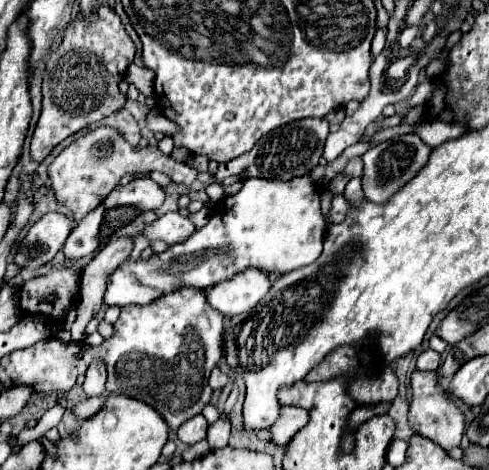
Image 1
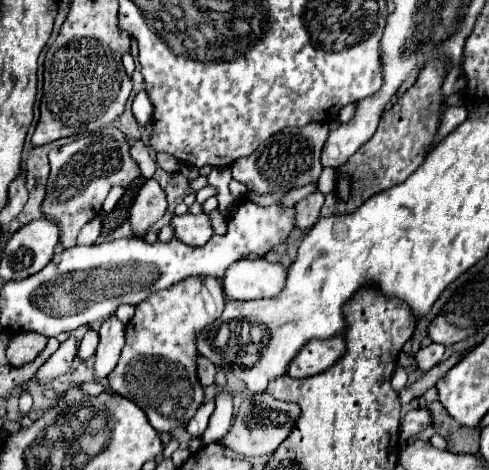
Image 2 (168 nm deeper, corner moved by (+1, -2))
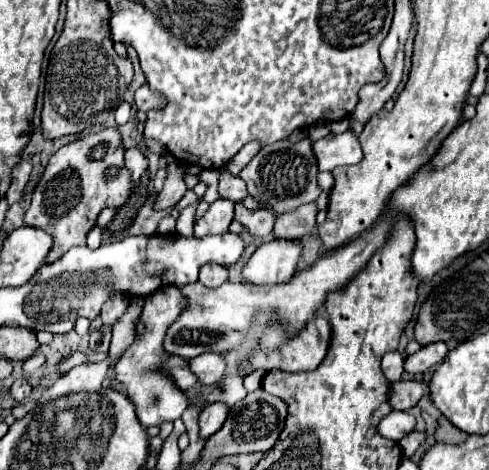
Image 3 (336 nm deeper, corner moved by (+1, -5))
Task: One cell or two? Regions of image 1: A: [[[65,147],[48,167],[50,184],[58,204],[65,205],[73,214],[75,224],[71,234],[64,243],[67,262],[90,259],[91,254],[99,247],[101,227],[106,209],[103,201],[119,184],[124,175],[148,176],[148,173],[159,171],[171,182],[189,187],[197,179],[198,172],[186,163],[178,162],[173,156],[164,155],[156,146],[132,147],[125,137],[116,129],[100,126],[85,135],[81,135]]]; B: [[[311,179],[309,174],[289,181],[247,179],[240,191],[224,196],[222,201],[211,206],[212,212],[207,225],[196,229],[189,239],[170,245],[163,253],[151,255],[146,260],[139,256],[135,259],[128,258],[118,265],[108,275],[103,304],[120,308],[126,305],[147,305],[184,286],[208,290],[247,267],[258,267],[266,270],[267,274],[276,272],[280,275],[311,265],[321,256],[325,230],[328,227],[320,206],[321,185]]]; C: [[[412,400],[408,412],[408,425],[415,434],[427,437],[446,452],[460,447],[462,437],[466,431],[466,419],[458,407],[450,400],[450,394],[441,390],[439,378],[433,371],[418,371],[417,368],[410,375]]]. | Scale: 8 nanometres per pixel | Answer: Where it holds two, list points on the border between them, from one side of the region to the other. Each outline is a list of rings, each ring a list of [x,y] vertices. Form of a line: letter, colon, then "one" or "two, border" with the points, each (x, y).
A: two, border (102, 204), (98, 204), (80, 221), (75, 223)
B: one
C: one

